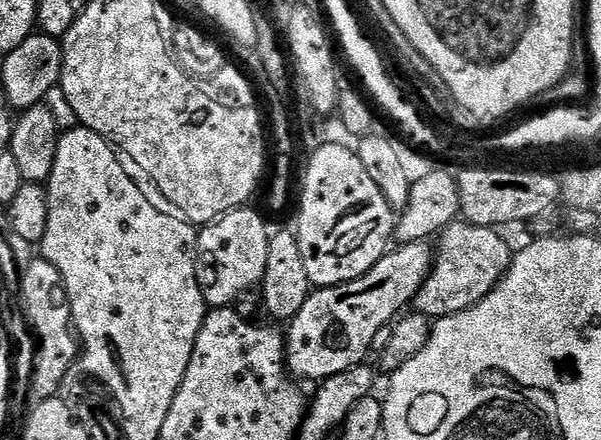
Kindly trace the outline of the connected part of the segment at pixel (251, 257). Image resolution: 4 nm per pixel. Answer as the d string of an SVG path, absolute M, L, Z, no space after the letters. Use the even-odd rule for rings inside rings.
M253 207L233 209L224 213L217 221L204 226L197 235L197 282L206 306L223 309L232 306L243 294L256 290L267 271L267 247L271 229L265 226L265 221L253 210Z

